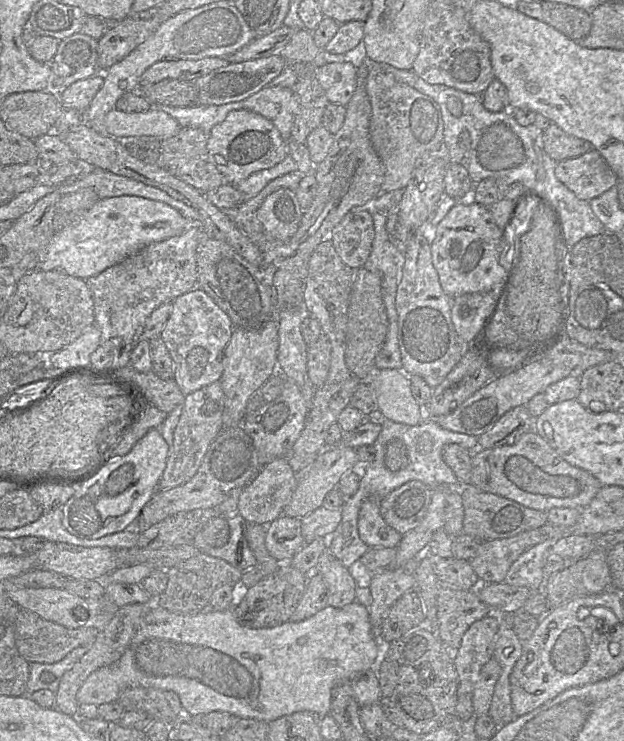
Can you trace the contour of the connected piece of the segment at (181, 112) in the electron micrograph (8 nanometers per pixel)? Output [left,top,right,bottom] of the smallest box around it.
[151,101,243,137]

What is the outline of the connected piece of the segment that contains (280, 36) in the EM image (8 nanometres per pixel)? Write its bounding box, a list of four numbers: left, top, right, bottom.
[228,26,297,63]

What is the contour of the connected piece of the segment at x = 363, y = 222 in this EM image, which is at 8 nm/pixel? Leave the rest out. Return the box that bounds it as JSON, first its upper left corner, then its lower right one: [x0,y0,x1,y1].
[331,206,374,270]

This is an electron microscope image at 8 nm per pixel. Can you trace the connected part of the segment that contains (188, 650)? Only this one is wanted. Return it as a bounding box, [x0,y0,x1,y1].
[76,580,384,723]

